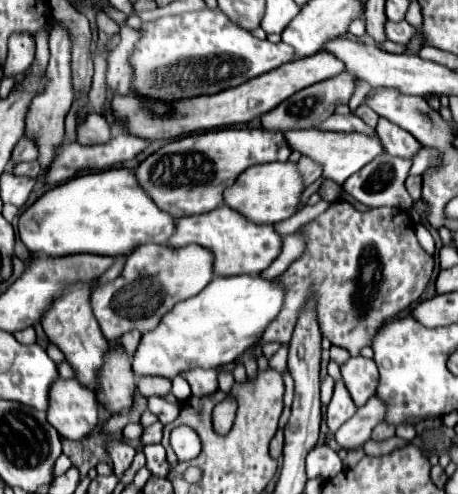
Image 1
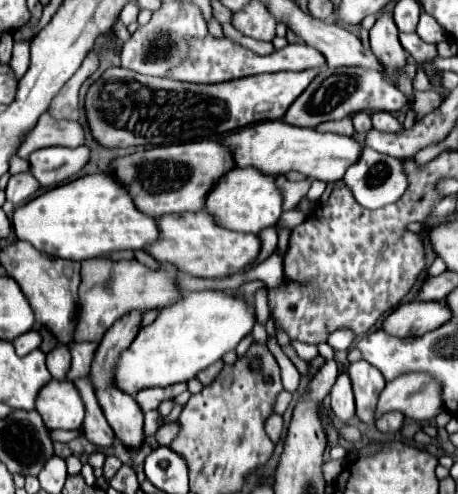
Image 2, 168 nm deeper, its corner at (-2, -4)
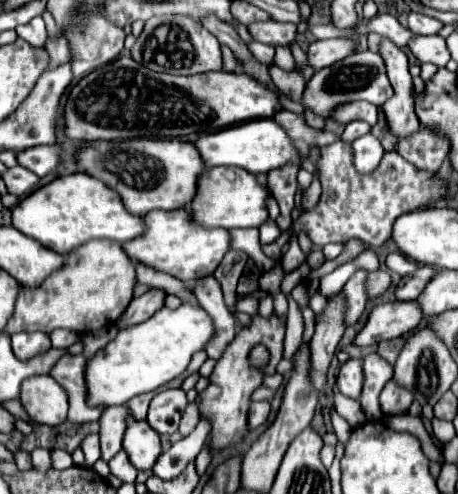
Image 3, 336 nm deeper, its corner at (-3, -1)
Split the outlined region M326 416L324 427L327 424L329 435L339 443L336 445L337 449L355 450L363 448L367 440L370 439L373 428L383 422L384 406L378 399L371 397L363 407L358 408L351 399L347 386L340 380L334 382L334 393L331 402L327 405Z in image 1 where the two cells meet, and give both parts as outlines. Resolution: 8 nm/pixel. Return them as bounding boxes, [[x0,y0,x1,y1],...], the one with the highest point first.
[[324,380,358,436],[332,397,384,450]]

